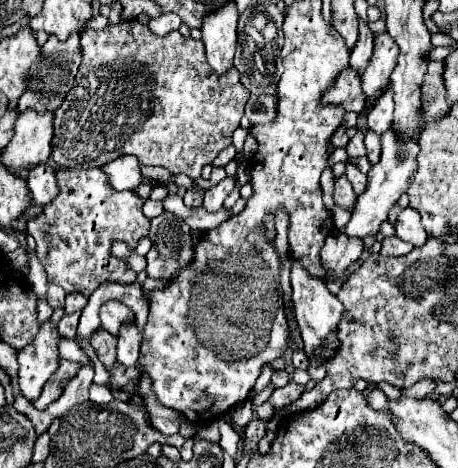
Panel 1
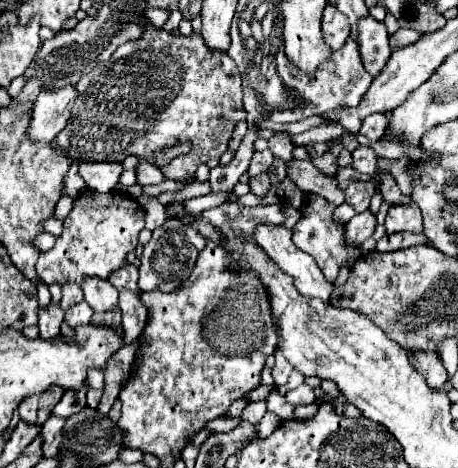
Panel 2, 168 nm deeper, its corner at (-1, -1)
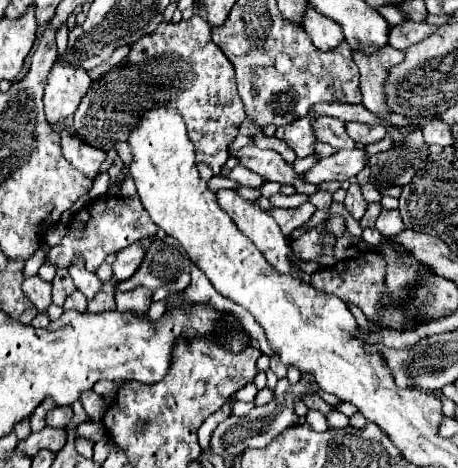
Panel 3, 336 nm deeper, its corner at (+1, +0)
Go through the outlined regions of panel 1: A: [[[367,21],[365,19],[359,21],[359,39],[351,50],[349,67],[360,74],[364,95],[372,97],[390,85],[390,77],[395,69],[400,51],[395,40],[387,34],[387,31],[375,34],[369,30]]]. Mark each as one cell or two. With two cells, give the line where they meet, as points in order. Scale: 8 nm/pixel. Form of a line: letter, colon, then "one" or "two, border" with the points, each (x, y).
A: two, border (375, 34), (370, 59), (360, 74)

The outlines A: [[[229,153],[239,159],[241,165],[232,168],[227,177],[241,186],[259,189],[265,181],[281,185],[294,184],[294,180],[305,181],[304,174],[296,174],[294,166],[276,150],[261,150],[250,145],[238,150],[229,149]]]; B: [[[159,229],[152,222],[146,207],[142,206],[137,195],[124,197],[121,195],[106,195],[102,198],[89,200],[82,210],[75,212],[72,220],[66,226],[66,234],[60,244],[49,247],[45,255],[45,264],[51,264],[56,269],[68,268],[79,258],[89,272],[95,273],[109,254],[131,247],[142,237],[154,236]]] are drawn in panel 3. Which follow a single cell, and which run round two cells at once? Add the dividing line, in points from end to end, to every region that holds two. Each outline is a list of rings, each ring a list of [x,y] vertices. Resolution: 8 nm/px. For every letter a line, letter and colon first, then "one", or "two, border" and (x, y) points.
A: two, border (240, 165), (249, 168), (265, 180)
B: one

